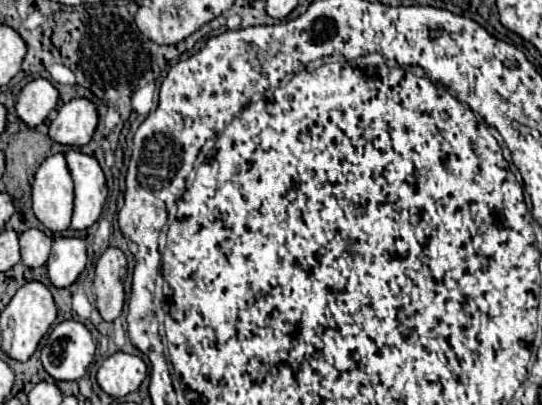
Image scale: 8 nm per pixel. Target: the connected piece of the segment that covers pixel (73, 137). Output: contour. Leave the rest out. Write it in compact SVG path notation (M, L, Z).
M79 97L71 99L57 111L57 117L49 125L49 135L61 145L81 147L91 141L97 123L97 105L89 99Z

